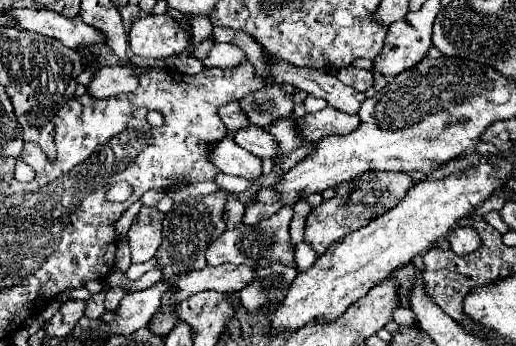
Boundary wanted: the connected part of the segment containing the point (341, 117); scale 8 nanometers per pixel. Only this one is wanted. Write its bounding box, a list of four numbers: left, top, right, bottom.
[297,108,361,140]

